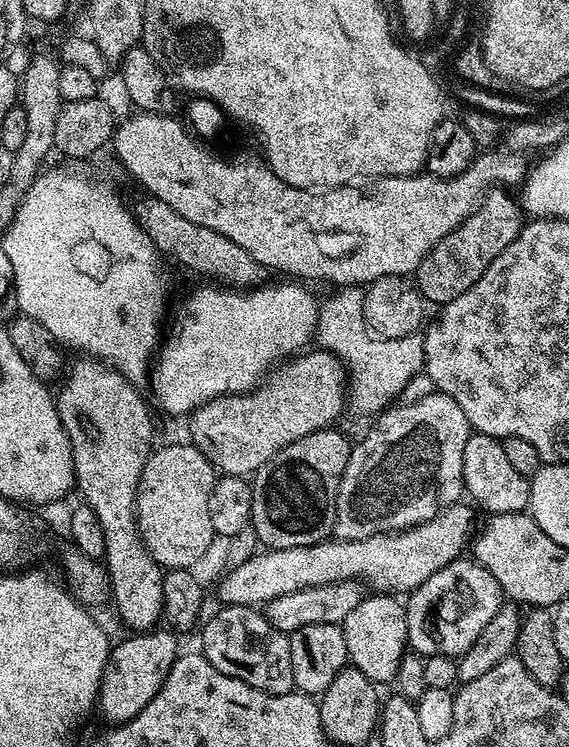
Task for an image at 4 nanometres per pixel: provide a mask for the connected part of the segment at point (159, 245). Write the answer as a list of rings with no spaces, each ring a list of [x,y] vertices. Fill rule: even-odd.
[[[145,195],[143,199],[134,204],[136,221],[150,237],[152,244],[169,261],[177,260],[182,267],[189,268],[200,276],[208,276],[204,278],[215,278],[240,290],[251,290],[265,283],[266,269],[254,258],[250,258],[250,254],[242,250],[242,246],[218,234],[218,230],[206,230],[206,226],[198,226],[198,222],[182,218],[182,214],[178,214],[173,208],[166,206],[166,202],[156,199],[155,196]]]

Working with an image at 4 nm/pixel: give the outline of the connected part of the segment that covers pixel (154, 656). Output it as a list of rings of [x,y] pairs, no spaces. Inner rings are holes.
[[[149,630],[146,632],[137,632],[129,635],[129,640],[124,640],[120,645],[113,647],[108,653],[108,665],[104,667],[104,677],[100,683],[100,695],[98,697],[98,708],[104,711],[104,716],[113,725],[125,724],[128,720],[132,720],[142,710],[146,710],[146,706],[154,698],[154,694],[158,694],[158,690],[166,682],[166,678],[170,674],[170,670],[174,666],[176,657],[181,655],[182,647],[176,639],[177,633],[172,630]]]

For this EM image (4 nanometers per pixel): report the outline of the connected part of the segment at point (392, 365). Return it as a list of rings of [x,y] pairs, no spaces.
[[[342,286],[321,301],[316,342],[323,350],[334,353],[351,372],[350,408],[360,416],[375,417],[401,397],[411,378],[423,371],[424,339],[415,334],[402,339],[387,340],[375,336],[365,320],[365,291],[358,286]]]

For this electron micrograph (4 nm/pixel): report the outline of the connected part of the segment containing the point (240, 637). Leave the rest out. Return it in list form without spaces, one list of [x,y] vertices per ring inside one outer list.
[[[226,604],[217,609],[209,620],[207,617],[203,621],[204,633],[200,636],[199,647],[210,662],[210,666],[214,666],[214,670],[222,670],[222,674],[230,678],[238,678],[271,696],[297,691],[294,666],[290,666],[289,633],[279,632],[268,621],[263,611],[252,606]]]

